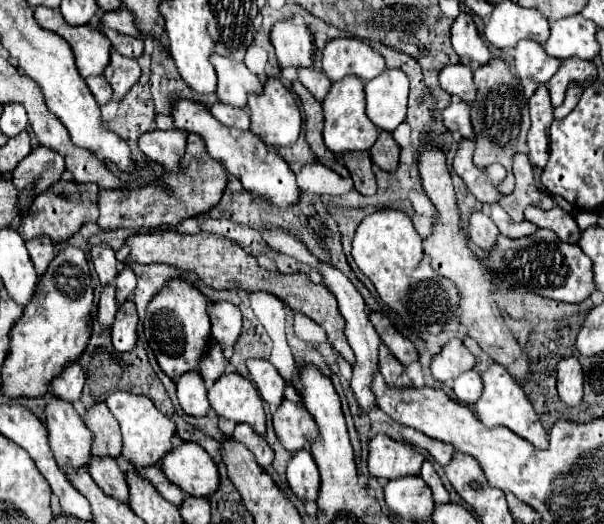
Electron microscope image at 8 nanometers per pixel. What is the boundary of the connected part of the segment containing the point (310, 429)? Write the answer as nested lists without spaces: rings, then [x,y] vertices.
[[[284,399],[278,411],[272,413],[272,425],[278,439],[290,453],[308,447],[318,437],[318,427],[314,425],[310,413],[290,399]]]

